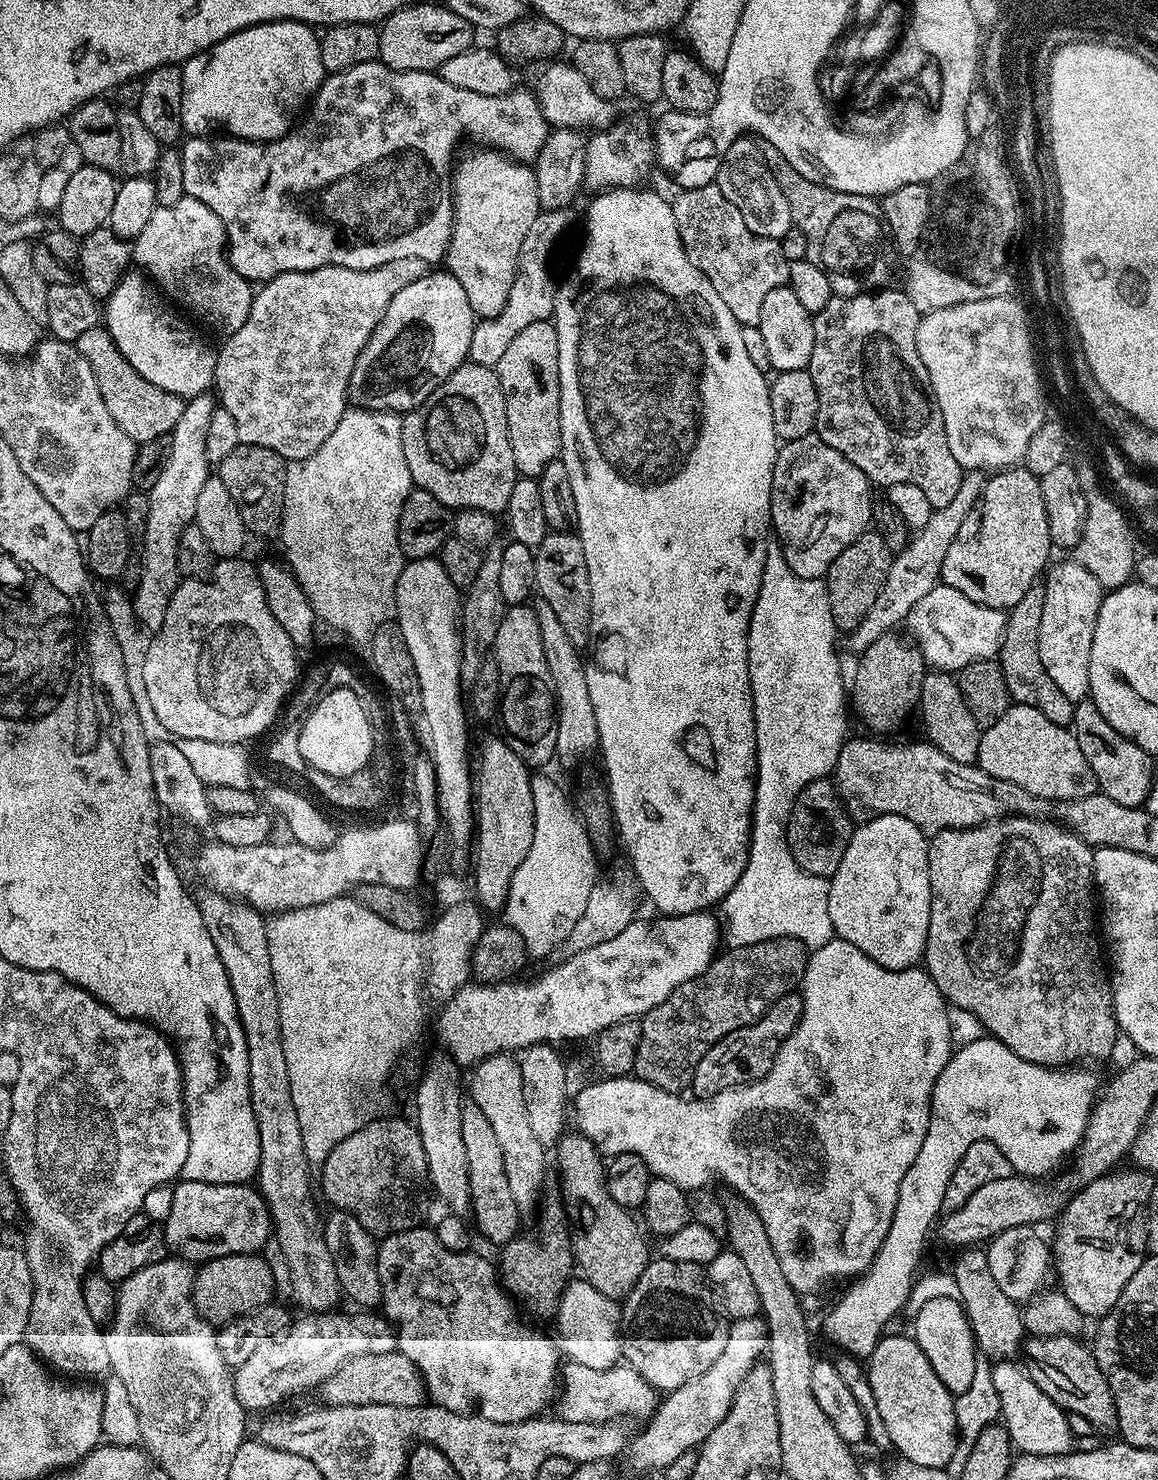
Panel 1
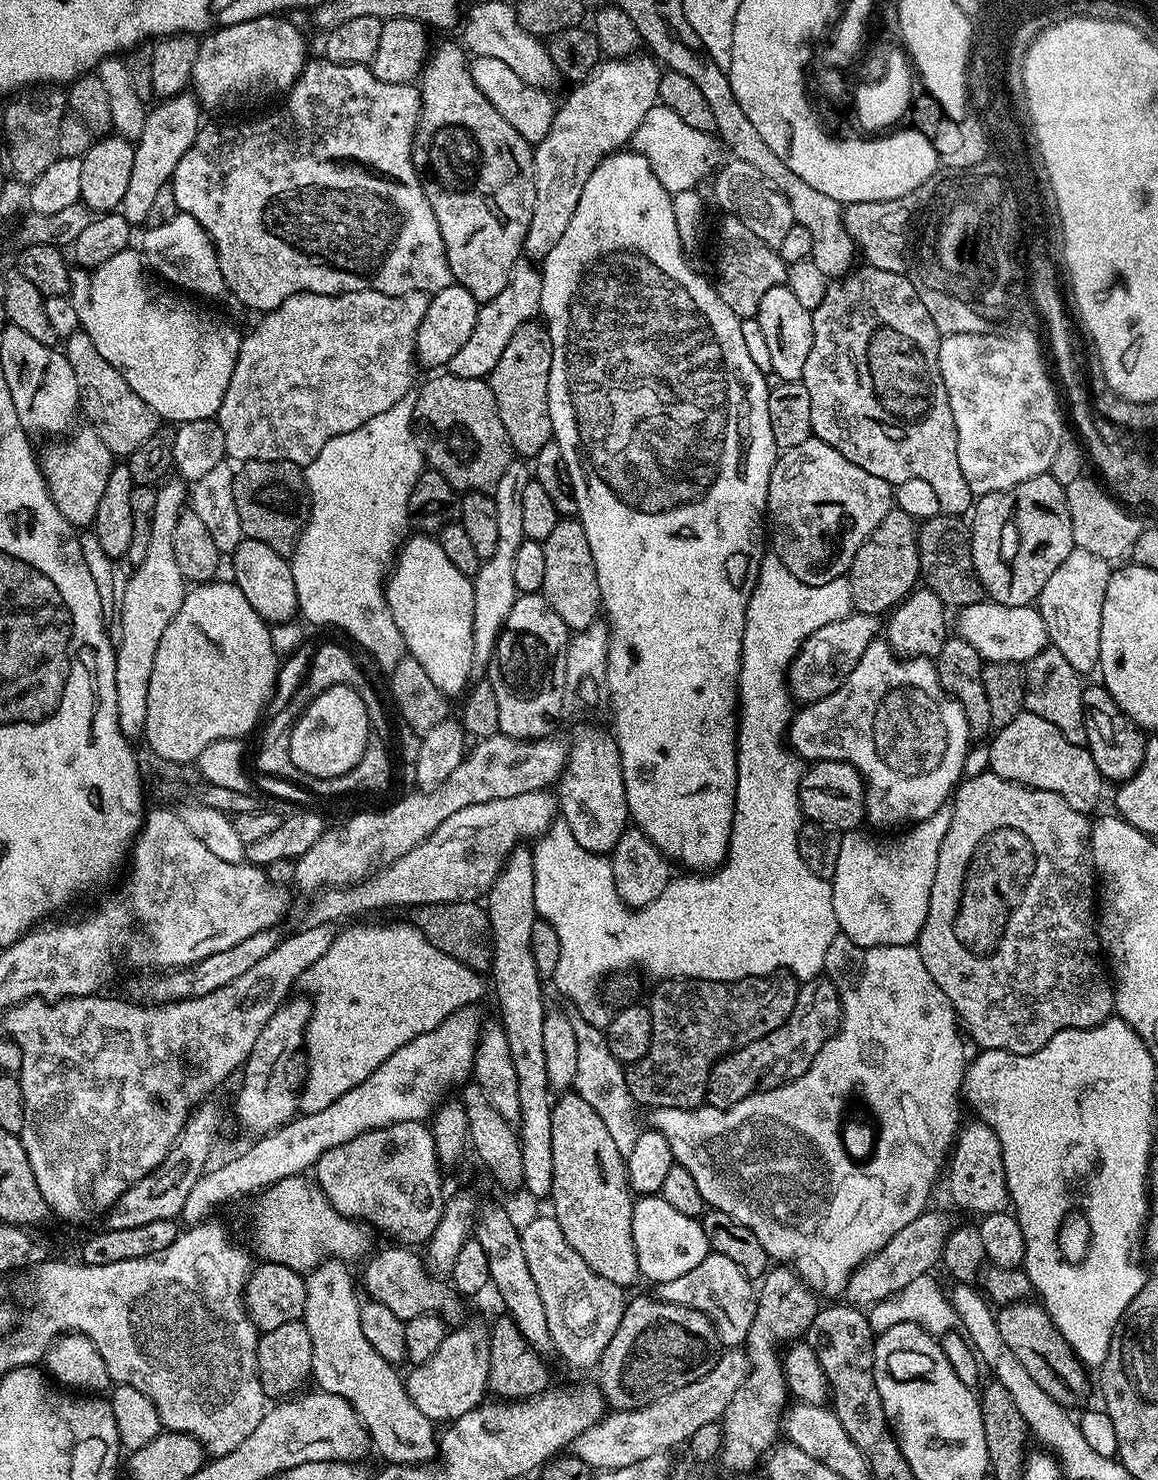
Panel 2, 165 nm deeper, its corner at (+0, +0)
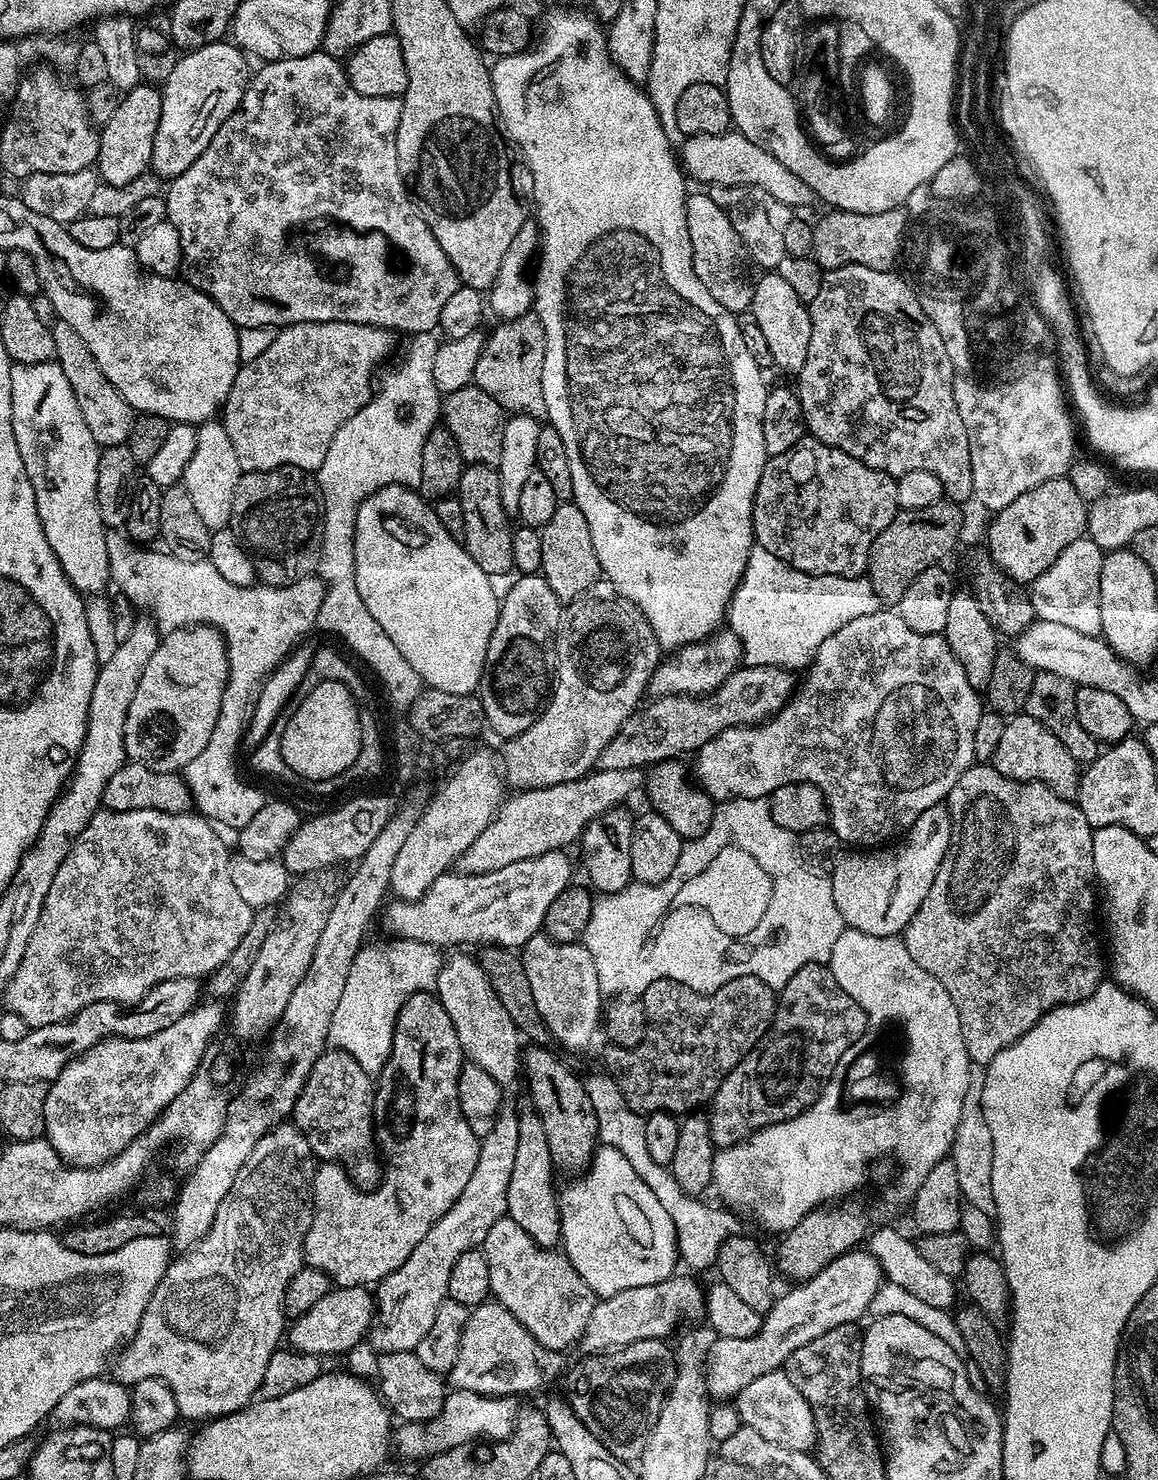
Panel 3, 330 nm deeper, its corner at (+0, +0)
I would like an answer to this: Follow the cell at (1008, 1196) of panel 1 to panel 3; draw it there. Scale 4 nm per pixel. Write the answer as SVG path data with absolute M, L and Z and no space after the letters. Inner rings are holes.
M853 1250L834 1258L814 1278L797 1283L781 1295L760 1321L760 1329L750 1338L716 1336L712 1349L704 1357L704 1385L709 1397L716 1402L735 1398L754 1378L779 1372L784 1363L806 1342L814 1342L834 1326L856 1324L869 1315L869 1308L882 1285L879 1262L867 1250Z

